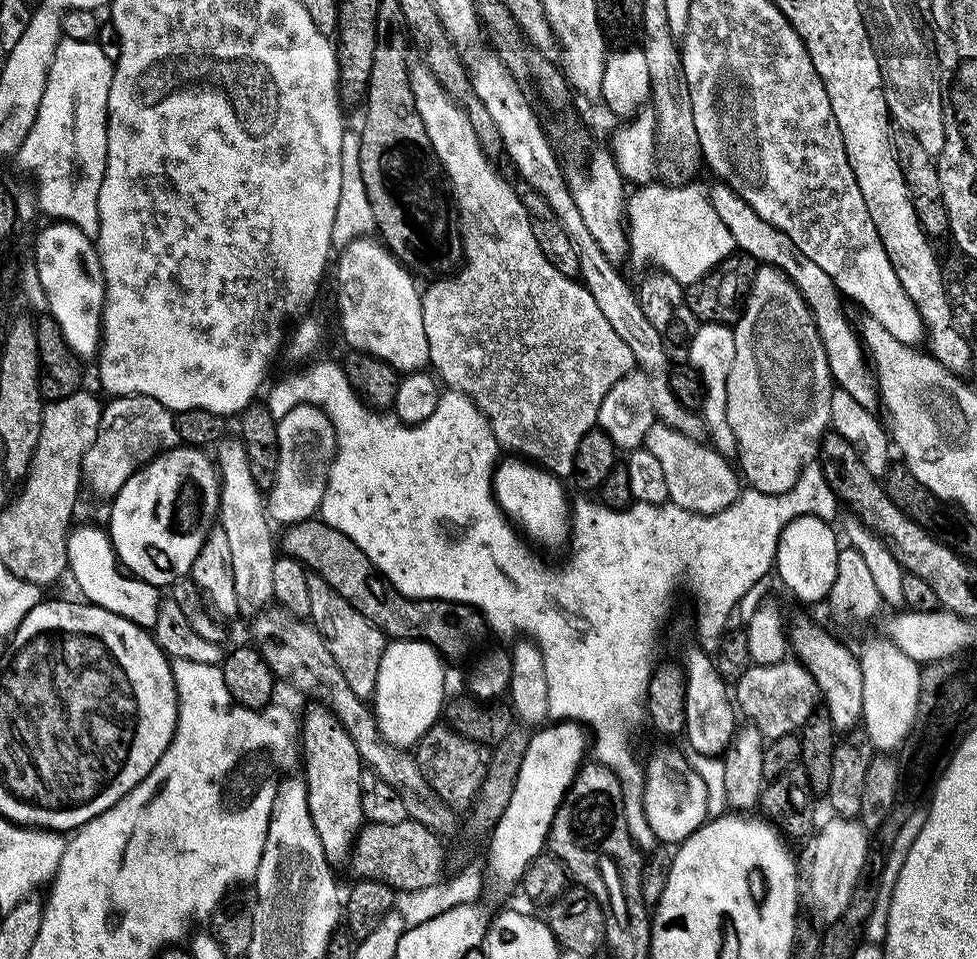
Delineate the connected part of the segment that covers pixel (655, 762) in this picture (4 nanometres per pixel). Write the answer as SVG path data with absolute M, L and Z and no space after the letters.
M656 752L646 762L650 790L644 793L642 818L660 841L672 844L671 846L679 845L700 828L709 815L708 790L702 779L682 773L686 768L685 764L683 756L678 752Z

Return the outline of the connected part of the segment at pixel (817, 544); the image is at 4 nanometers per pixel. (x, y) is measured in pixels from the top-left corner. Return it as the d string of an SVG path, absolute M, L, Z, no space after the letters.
M816 514L794 517L785 528L782 528L777 539L774 572L780 575L780 580L804 604L812 604L815 600L823 601L828 595L833 576L836 574L836 555L838 544L832 528L824 520L819 520Z

